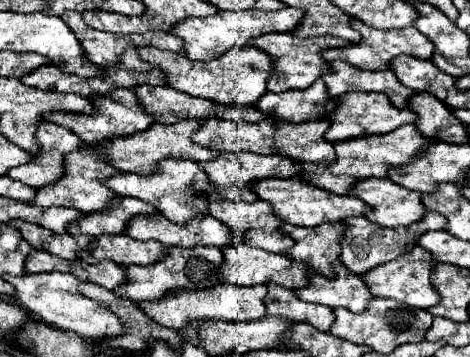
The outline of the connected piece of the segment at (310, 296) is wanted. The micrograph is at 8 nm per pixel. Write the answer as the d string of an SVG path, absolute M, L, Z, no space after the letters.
M339 263L337 279L327 279L325 275L315 273L309 287L297 291L297 297L309 303L319 303L327 307L345 307L353 313L363 313L373 299L369 285L361 279L361 275L349 271L343 263Z

